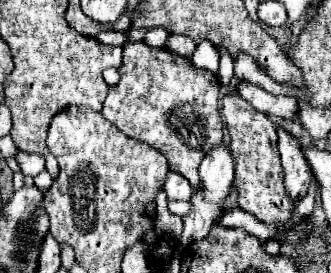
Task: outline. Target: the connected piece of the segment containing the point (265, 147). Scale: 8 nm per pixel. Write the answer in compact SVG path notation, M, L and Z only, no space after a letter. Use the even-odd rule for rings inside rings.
M236 90L224 94L222 98L222 114L228 124L230 132L230 146L236 156L236 176L234 176L234 188L238 192L238 206L252 216L256 216L264 224L276 224L278 232L274 240L278 242L288 242L292 246L298 246L308 240L310 232L314 226L308 222L308 218L302 218L298 224L288 226L288 220L292 218L296 204L288 200L288 192L284 188L284 168L280 164L280 154L278 154L278 136L276 136L276 126L274 122L254 110L244 98L238 96Z

